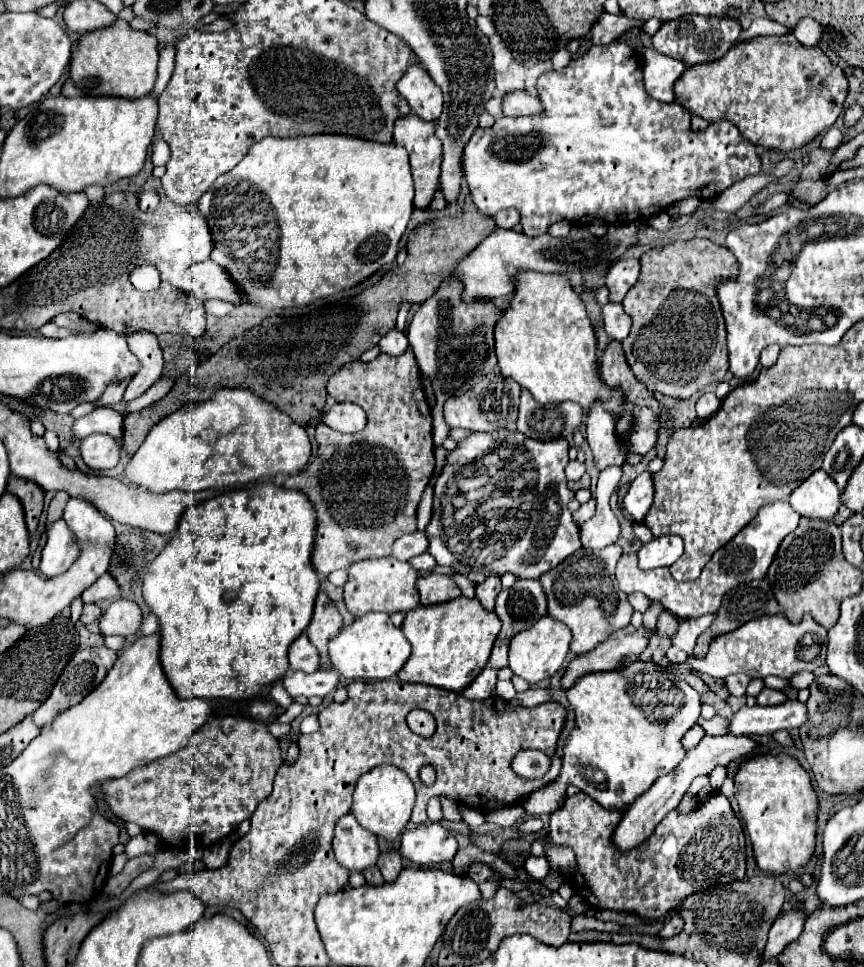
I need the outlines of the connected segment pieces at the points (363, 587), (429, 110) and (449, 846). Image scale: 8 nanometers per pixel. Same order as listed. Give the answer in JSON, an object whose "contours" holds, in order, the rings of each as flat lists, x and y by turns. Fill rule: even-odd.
{"contours":[[[392,556,386,558,372,558,372,560,360,560,348,568,350,578,344,586,344,602,352,616,362,616,366,612,408,612,420,606,420,598,416,592,416,580,418,572,400,560,392,560]],[[412,64,396,84,398,92,406,98,412,112,426,122,436,122,442,114,444,96,434,80,424,72,420,64]],[[426,822,420,828,410,828,402,834,400,856,420,864,432,866,440,862,452,862,458,852,456,838,440,824]]]}

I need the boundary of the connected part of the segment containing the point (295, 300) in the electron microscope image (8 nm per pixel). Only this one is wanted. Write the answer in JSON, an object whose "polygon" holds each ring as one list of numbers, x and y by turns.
{"polygon":[[268,136,254,144,244,156,244,160,228,174,220,176,216,184,200,198,200,212,204,214,208,228,212,232,212,262,220,264,230,280,236,284,238,292,248,298,248,304,262,310,274,310,274,308,304,308,320,298,332,296,340,290,352,288,364,280,368,280,372,274,376,274,382,266,396,260,398,254,398,242,408,226,410,214,414,210,412,206,414,198,414,186,412,186,412,174,408,164,408,152,396,144,376,144,370,140,352,140,350,136,300,136,300,138,274,138]]}

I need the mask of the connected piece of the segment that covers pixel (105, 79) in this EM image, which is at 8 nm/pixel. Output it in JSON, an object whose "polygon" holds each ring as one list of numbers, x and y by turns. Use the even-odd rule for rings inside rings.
{"polygon":[[120,20,112,28,84,34,72,54,70,78,62,86,62,96,116,96,138,100,152,92,158,78,158,42,148,32,130,30,128,22]]}

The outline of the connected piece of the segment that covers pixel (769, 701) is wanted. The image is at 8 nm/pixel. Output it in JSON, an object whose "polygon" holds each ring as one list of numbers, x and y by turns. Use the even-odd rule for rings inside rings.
{"polygon":[[762,688,758,694,758,704,760,706,776,706,780,702,786,702,786,694,782,690,772,690,772,688]]}

